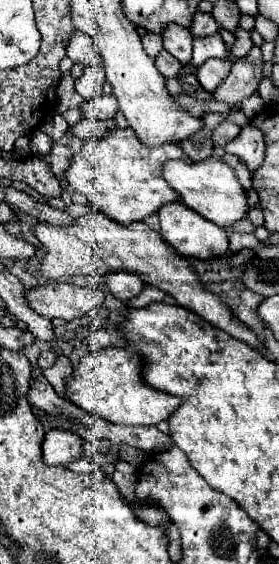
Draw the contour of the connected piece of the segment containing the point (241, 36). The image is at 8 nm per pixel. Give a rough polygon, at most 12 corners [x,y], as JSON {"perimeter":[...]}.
{"perimeter":[[242,28],[234,32],[232,54],[242,58],[250,52],[252,38]]}

